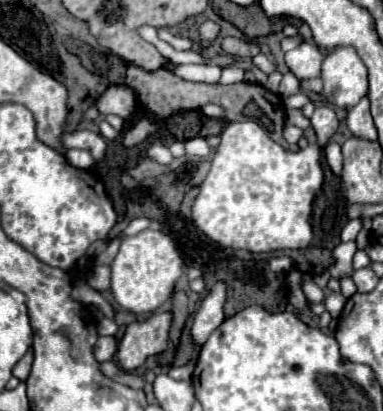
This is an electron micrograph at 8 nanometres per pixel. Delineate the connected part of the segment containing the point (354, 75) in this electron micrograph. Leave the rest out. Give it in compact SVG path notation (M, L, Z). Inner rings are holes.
M341 46L325 54L321 80L325 86L323 94L339 108L349 110L367 94L367 68L351 46Z

